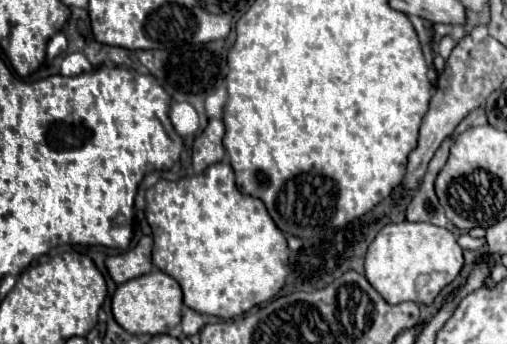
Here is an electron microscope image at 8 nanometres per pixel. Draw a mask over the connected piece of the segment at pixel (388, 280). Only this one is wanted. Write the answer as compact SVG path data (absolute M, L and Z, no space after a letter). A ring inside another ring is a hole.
M391 223L385 225L367 247L365 275L381 297L397 305L399 301L431 303L431 299L447 287L463 267L463 249L445 227L431 223Z

